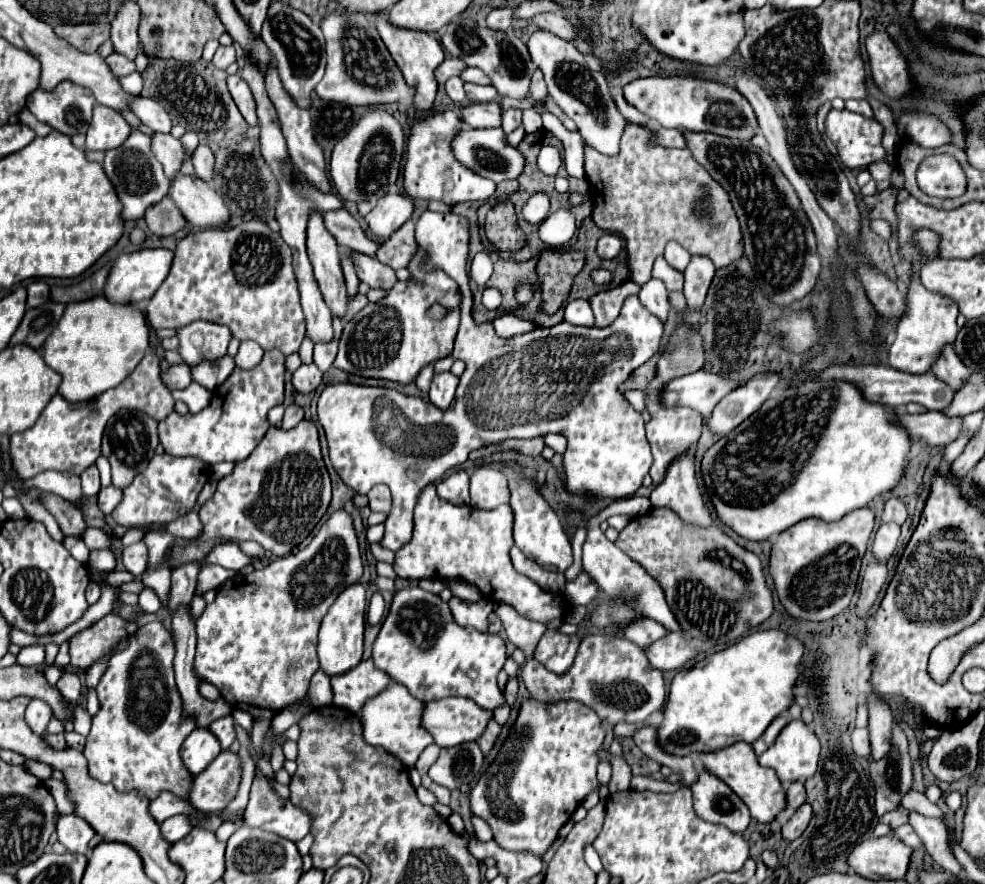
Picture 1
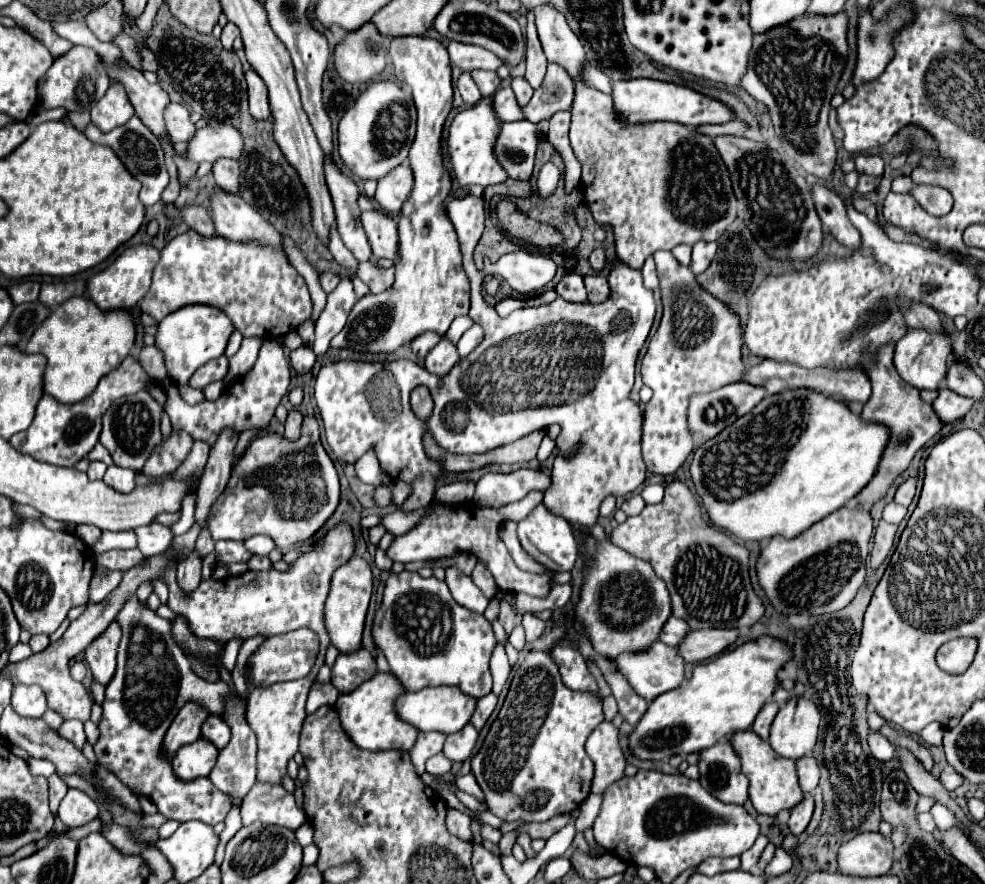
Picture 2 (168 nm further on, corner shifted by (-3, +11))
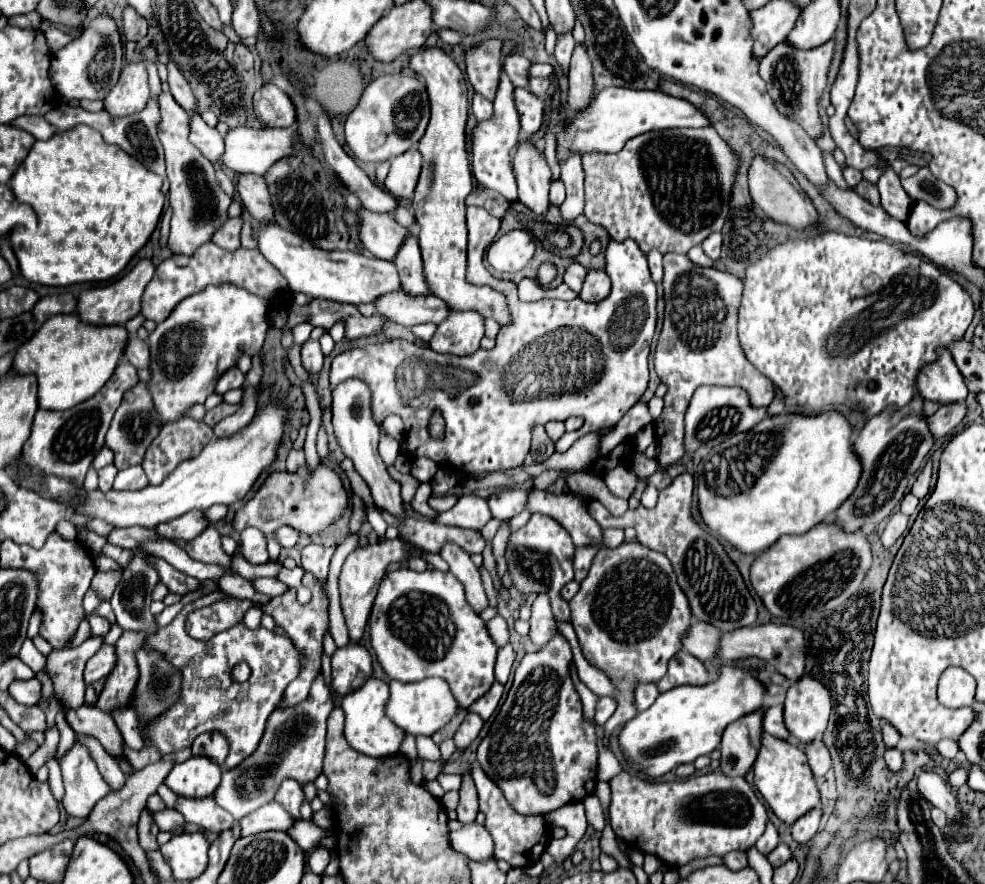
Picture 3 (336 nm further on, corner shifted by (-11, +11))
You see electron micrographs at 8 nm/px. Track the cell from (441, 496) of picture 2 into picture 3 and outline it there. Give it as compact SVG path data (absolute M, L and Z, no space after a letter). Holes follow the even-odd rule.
M445 494L445 496L431 496L431 498L429 498L429 506L431 506L433 510L437 510L437 512L443 512L443 510L449 510L449 508L453 508L457 500L459 500L459 498L457 498L455 494Z

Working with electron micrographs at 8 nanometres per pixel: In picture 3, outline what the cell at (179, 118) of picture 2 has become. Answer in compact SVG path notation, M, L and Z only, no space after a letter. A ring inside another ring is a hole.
M191 116L191 126L189 126L189 140L191 144L195 144L205 158L219 160L219 156L223 154L223 138L219 136L219 132L211 126L207 126L201 116Z

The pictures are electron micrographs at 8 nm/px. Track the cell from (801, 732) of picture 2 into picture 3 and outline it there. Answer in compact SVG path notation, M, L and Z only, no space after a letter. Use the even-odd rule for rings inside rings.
M805 674L787 690L785 726L801 746L807 746L823 736L832 710L831 691Z

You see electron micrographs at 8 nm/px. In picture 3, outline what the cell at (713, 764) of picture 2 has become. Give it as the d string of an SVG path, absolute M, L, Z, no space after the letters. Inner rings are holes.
M763 710L729 724L721 740L719 772L725 776L747 776L759 752Z

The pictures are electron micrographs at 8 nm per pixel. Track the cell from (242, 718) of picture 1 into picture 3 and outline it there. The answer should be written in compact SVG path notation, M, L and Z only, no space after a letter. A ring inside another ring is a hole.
M273 800L241 820L241 836L251 836L263 830L289 830L293 824L295 820L291 814Z

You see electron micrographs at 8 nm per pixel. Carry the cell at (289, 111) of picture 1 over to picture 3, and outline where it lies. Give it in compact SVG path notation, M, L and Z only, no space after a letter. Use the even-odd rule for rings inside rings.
M359 208L359 240L375 258L393 260L403 238L407 236L407 228L399 226L389 214L371 212L369 208Z

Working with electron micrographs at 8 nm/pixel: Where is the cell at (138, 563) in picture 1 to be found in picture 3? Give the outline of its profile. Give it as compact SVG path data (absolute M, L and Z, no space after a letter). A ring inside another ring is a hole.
M195 510L195 512L187 512L175 520L163 522L155 528L155 534L165 538L165 540L181 540L181 542L191 542L193 538L197 538L205 528L207 528L207 520L203 516L203 512Z

